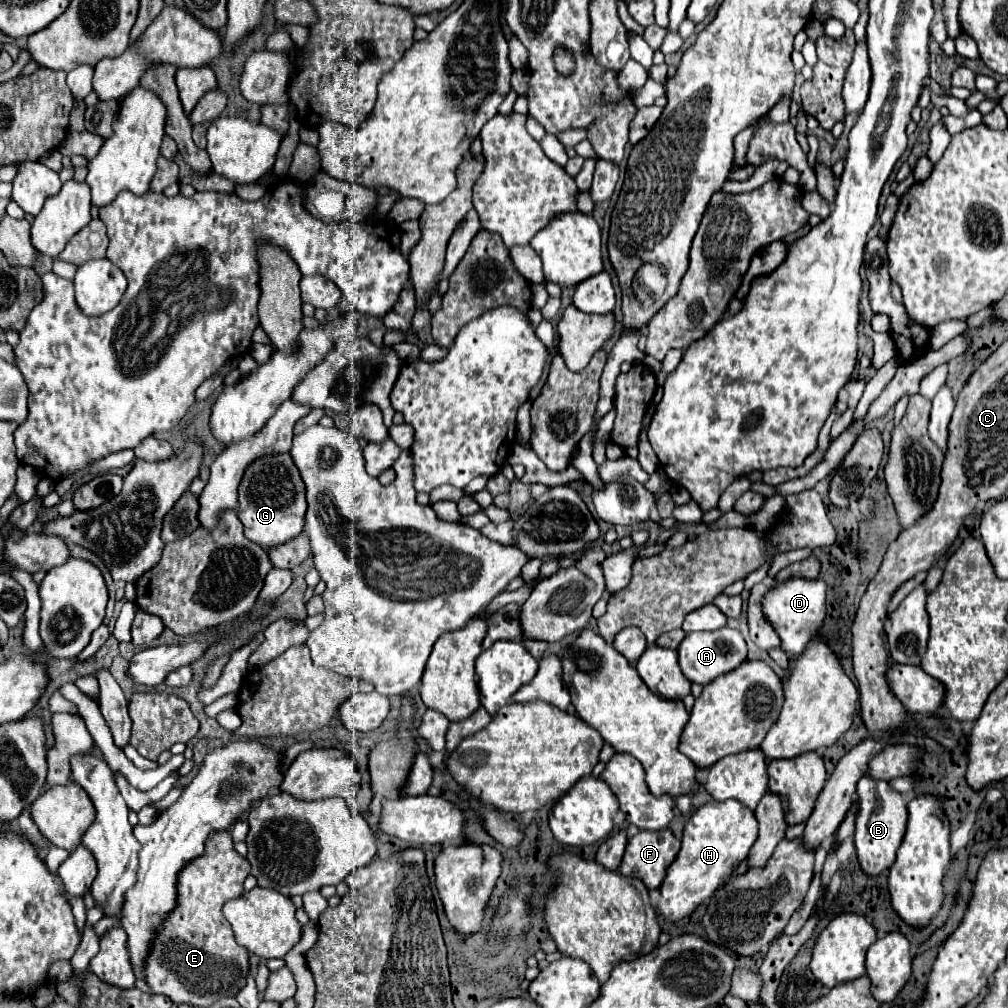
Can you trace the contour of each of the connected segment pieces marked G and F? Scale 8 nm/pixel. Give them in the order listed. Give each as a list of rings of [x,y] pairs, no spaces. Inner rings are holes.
[[[289,453],[265,455],[247,467],[241,481],[237,517],[243,523],[249,541],[269,551],[277,545],[295,539],[305,529],[305,511],[305,483]]]
[[[669,829],[639,831],[627,841],[619,873],[641,879],[647,889],[657,889],[679,849],[681,841]]]

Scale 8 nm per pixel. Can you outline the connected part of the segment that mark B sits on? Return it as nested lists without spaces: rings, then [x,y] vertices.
[[[869,775],[859,779],[857,797],[859,797],[859,817],[855,825],[855,847],[859,865],[867,875],[881,875],[895,863],[895,853],[903,841],[907,827],[907,805],[903,797],[889,787],[887,781],[879,781]]]

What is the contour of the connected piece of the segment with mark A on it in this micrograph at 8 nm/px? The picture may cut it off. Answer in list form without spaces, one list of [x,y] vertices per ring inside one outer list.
[[[721,627],[717,631],[697,631],[697,633],[687,633],[685,639],[681,641],[679,649],[679,667],[683,671],[683,675],[691,681],[691,683],[699,683],[699,685],[707,685],[711,683],[715,677],[733,671],[735,667],[739,667],[745,659],[747,659],[747,645],[743,641],[743,635],[737,629],[731,627]]]

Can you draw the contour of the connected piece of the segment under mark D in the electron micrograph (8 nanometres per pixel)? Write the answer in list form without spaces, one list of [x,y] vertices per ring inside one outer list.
[[[801,577],[785,579],[781,583],[775,583],[765,593],[765,597],[761,599],[761,605],[767,621],[773,625],[773,629],[781,639],[781,647],[791,655],[799,655],[805,649],[807,641],[811,639],[811,633],[823,625],[825,583],[819,579],[801,579]]]

